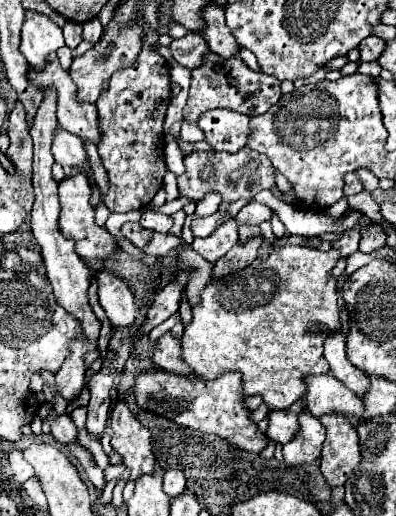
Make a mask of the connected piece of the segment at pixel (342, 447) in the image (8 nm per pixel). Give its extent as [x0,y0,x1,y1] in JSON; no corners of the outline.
[321,415,361,487]

